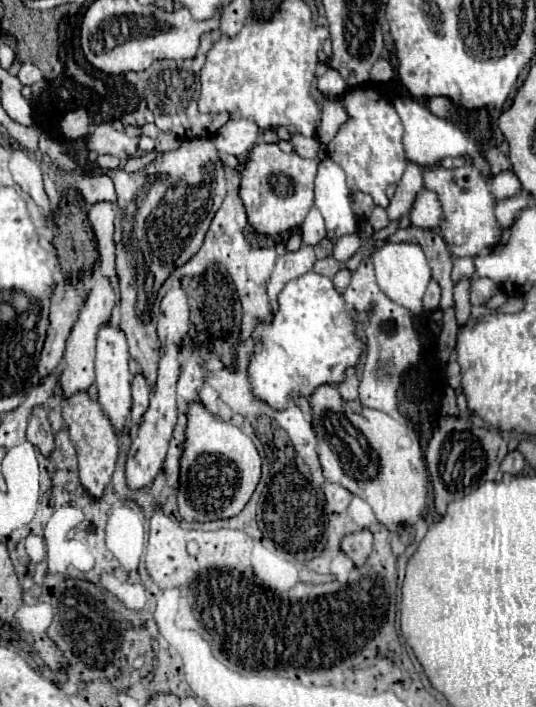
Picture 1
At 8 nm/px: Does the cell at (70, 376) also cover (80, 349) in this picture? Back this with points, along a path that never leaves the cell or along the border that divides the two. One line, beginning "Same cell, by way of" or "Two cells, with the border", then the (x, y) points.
Same cell, by way of (75, 363)

